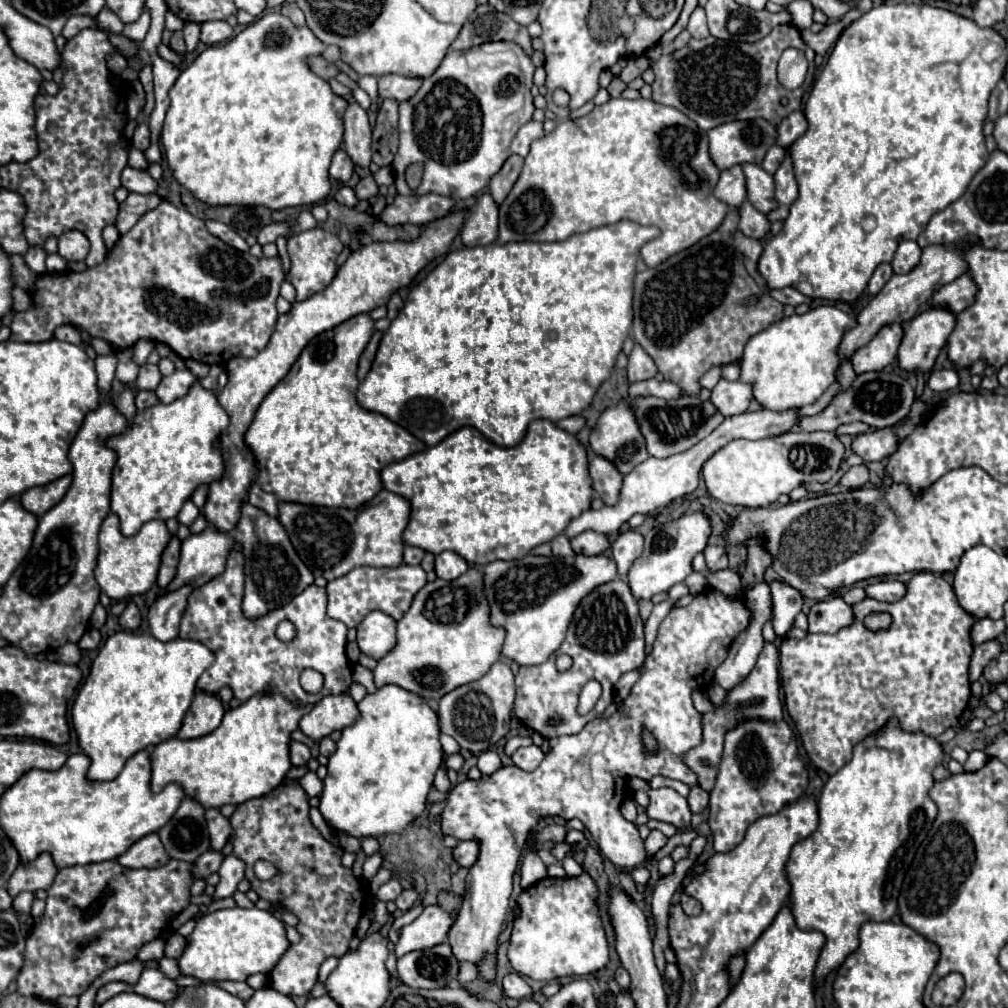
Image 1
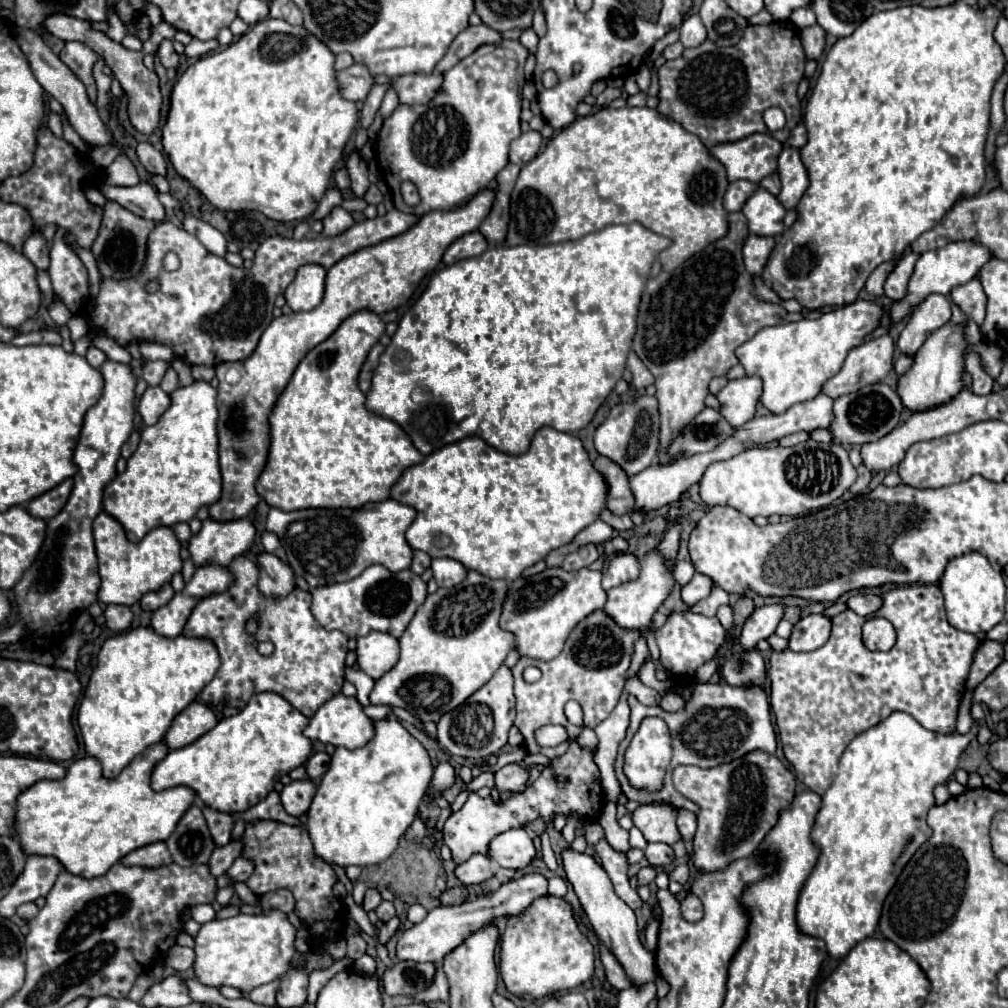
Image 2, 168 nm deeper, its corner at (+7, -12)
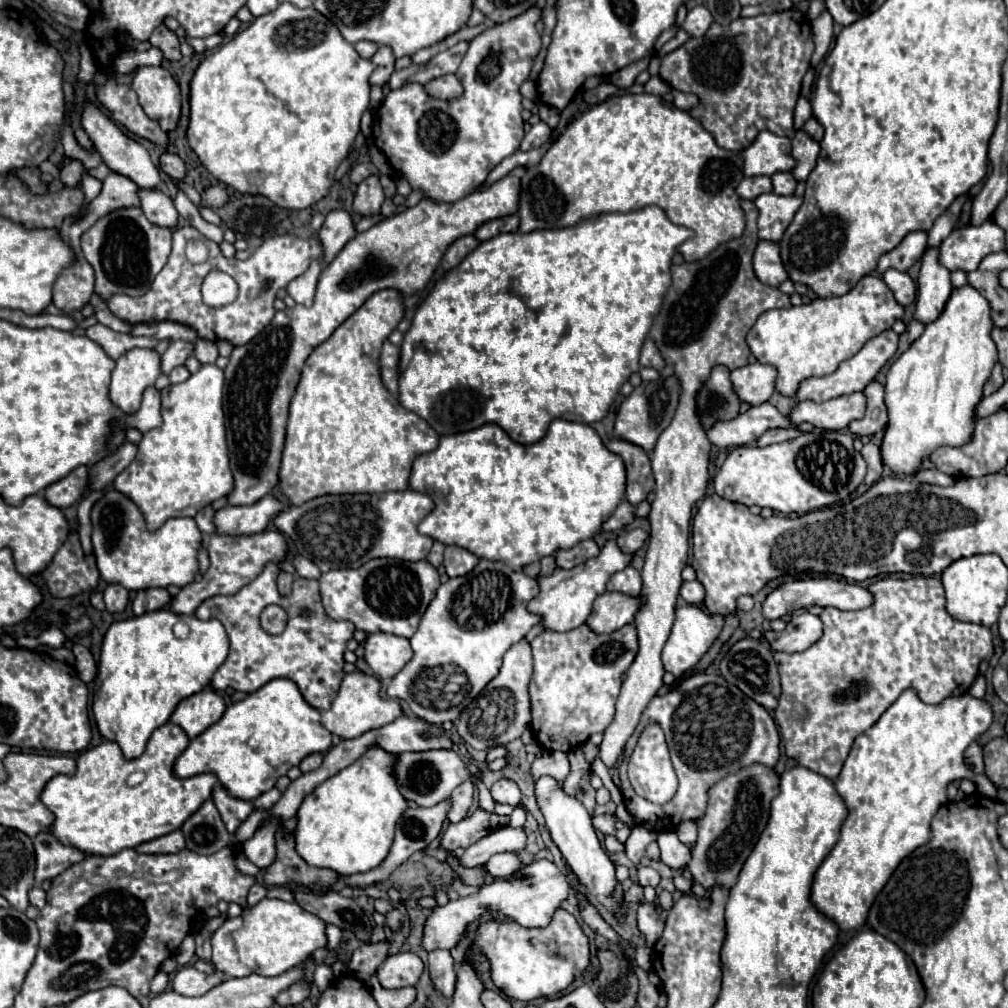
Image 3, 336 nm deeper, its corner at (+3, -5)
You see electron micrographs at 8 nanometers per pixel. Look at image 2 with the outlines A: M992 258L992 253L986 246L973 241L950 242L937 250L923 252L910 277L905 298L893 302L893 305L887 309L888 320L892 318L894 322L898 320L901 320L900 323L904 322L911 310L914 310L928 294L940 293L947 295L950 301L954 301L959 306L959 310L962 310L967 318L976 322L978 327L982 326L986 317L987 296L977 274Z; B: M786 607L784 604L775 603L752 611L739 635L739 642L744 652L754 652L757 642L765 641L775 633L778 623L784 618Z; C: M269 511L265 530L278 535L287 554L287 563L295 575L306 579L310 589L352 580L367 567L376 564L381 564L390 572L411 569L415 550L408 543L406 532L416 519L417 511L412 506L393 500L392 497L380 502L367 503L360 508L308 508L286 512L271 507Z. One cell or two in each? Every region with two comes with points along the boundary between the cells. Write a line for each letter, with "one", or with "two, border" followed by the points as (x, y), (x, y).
A: two, border (977, 275), (974, 275), (964, 283), (956, 285), (948, 295)
B: one
C: one

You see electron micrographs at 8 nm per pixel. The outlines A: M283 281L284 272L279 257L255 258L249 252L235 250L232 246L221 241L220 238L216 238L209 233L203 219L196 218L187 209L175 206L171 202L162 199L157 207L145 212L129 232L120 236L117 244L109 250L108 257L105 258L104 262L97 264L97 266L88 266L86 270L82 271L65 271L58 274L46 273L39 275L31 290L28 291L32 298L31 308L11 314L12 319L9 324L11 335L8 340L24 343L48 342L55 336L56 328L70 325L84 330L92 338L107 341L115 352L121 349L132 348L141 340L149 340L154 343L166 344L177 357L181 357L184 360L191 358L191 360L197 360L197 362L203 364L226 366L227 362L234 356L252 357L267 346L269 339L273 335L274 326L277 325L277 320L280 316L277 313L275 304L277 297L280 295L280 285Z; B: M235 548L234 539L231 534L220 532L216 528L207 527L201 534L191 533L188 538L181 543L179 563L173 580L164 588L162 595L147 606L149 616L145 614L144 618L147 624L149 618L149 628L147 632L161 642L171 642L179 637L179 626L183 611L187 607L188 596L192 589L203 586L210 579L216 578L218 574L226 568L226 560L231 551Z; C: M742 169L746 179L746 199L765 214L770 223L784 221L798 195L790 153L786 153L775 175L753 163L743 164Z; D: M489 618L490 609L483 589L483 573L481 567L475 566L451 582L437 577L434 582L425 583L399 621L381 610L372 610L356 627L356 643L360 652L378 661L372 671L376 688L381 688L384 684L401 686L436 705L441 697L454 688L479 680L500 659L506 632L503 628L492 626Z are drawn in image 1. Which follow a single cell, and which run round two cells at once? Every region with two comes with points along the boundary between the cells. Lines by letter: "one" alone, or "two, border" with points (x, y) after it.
A: one
B: two, border (191, 589), (188, 585), (183, 585), (173, 591), (163, 592)
C: two, border (774, 175), (773, 199), (776, 202), (776, 206), (765, 214)
D: two, border (396, 621), (396, 641), (393, 647), (378, 661)

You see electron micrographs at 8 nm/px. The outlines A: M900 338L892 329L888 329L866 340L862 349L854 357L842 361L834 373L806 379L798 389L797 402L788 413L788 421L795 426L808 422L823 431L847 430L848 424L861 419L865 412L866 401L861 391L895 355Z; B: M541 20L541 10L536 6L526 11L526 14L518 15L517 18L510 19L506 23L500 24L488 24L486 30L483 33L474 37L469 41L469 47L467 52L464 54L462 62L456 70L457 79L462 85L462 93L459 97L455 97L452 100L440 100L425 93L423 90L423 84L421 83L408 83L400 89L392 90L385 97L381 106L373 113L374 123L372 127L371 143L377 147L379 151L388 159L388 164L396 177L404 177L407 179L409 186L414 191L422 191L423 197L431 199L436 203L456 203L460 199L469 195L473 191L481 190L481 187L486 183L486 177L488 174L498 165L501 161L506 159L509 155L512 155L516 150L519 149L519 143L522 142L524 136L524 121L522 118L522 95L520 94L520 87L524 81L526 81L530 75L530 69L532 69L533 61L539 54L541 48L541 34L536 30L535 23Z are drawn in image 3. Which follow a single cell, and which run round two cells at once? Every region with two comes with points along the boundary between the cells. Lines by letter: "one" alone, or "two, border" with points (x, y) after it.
A: two, border (860, 392), (840, 394), (821, 402), (810, 398), (797, 400)
B: one

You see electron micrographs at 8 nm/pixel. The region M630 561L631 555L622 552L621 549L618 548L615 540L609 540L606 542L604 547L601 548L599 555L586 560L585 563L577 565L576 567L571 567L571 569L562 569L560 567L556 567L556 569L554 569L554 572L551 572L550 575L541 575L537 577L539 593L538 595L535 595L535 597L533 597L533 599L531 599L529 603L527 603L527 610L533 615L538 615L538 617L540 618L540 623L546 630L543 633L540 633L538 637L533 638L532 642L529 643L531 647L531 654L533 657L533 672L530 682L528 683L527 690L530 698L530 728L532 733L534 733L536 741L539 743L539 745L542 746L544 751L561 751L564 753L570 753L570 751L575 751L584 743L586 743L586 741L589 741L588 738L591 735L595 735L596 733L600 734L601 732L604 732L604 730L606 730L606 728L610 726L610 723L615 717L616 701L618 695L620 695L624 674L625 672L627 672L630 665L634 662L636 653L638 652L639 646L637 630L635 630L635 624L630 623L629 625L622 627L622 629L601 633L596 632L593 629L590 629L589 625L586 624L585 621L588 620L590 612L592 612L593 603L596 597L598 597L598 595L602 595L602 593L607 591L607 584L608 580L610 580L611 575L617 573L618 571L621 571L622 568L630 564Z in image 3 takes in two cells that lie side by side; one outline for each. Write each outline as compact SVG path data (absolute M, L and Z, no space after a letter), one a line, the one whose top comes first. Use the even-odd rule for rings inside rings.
M609 540L601 548L599 555L586 560L585 563L571 569L556 567L550 575L538 576L539 593L527 603L527 610L533 615L538 615L545 631L572 631L588 620L594 600L607 591L611 575L621 571L630 561L631 555L622 552L615 540Z
M583 623L566 633L544 631L529 643L533 672L528 683L530 728L543 750L570 753L591 735L604 732L615 717L623 678L638 652L635 624L601 633Z

